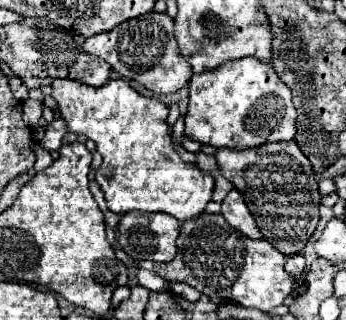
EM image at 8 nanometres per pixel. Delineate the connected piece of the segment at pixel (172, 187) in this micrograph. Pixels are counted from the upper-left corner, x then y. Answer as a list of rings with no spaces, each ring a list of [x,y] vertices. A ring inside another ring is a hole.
[[[54,80],[52,96],[70,132],[88,136],[102,154],[96,182],[106,196],[108,210],[126,214],[130,210],[164,212],[180,222],[204,212],[212,198],[214,178],[186,164],[176,154],[166,132],[168,106],[158,98],[146,98],[132,90],[126,80],[110,80],[100,88],[76,80]]]

